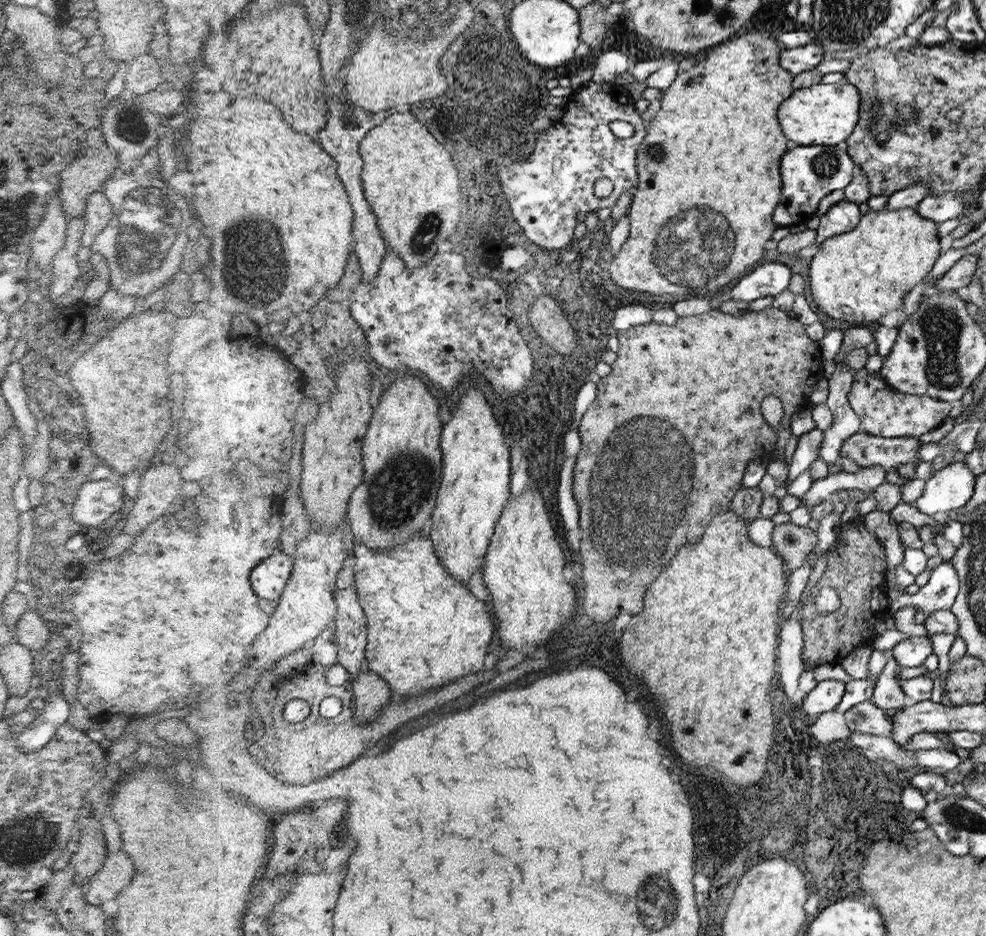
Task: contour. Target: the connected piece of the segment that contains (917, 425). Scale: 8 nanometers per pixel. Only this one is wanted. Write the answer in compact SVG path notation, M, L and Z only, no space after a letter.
M867 373L852 383L848 395L850 406L861 420L861 431L884 438L919 437L936 430L950 414L955 402L926 395L911 395L890 388L879 373Z

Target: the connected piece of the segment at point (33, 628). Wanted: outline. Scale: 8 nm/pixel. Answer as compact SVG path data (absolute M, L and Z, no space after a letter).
M27 609L17 623L17 630L13 633L16 640L30 650L43 649L50 639L50 630L46 625L44 615L38 611Z

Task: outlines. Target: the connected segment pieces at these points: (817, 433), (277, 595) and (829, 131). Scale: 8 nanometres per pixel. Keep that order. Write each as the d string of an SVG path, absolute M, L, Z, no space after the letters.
M817 428L808 433L798 436L800 440L796 441L797 449L790 462L790 472L788 472L789 484L796 479L799 474L810 468L812 462L818 459L820 444L822 444L822 431Z
M278 552L252 570L252 584L262 598L278 601L286 592L294 569L295 557Z
M848 82L838 84L818 84L809 88L796 89L790 100L782 104L782 128L786 128L786 135L790 136L791 145L837 146L845 143L857 124L861 120L861 93Z

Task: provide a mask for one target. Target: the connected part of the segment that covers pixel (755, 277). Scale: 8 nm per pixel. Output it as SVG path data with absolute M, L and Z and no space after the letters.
M768 262L741 277L727 289L727 293L729 298L747 303L766 296L774 297L789 288L792 276L792 270L784 263Z

